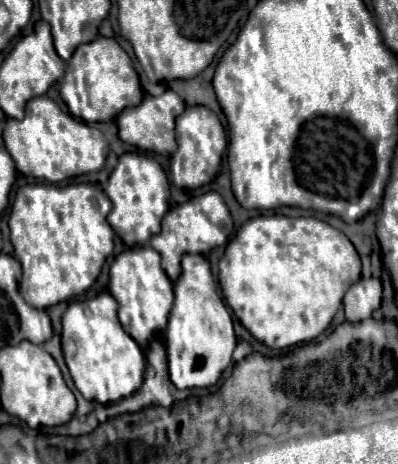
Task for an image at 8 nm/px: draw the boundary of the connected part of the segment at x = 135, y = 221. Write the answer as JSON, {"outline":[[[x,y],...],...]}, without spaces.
{"outline":[[[133,152],[119,156],[105,194],[111,200],[109,224],[129,248],[145,246],[151,236],[161,232],[161,220],[169,210],[169,180],[157,160]]]}

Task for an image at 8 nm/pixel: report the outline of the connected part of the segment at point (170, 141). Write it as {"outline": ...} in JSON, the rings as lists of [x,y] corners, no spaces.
{"outline":[[[167,90],[159,98],[145,96],[145,100],[137,108],[125,108],[125,112],[121,112],[121,116],[117,118],[119,138],[141,150],[149,150],[149,152],[157,152],[157,154],[173,154],[177,150],[173,110],[177,110],[177,108],[185,108],[185,102],[179,96],[175,96],[173,90]]]}

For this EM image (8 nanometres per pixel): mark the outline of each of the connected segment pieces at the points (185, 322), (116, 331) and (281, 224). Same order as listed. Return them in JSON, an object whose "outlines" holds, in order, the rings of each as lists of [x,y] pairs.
{"outlines":[[[[185,254],[181,268],[183,274],[175,282],[175,304],[171,308],[169,326],[165,329],[169,377],[179,390],[205,388],[213,386],[231,364],[237,338],[231,314],[217,294],[209,262],[199,254]]],[[[107,292],[89,302],[69,304],[63,314],[61,344],[73,382],[87,400],[97,400],[101,404],[117,402],[135,394],[143,384],[145,356],[137,342],[121,328],[117,318],[117,302]]],[[[259,216],[247,220],[235,238],[227,244],[219,260],[219,284],[227,304],[233,308],[241,324],[265,346],[287,348],[299,342],[309,342],[323,334],[337,314],[343,294],[361,276],[361,260],[351,240],[317,218],[287,218]]]]}

